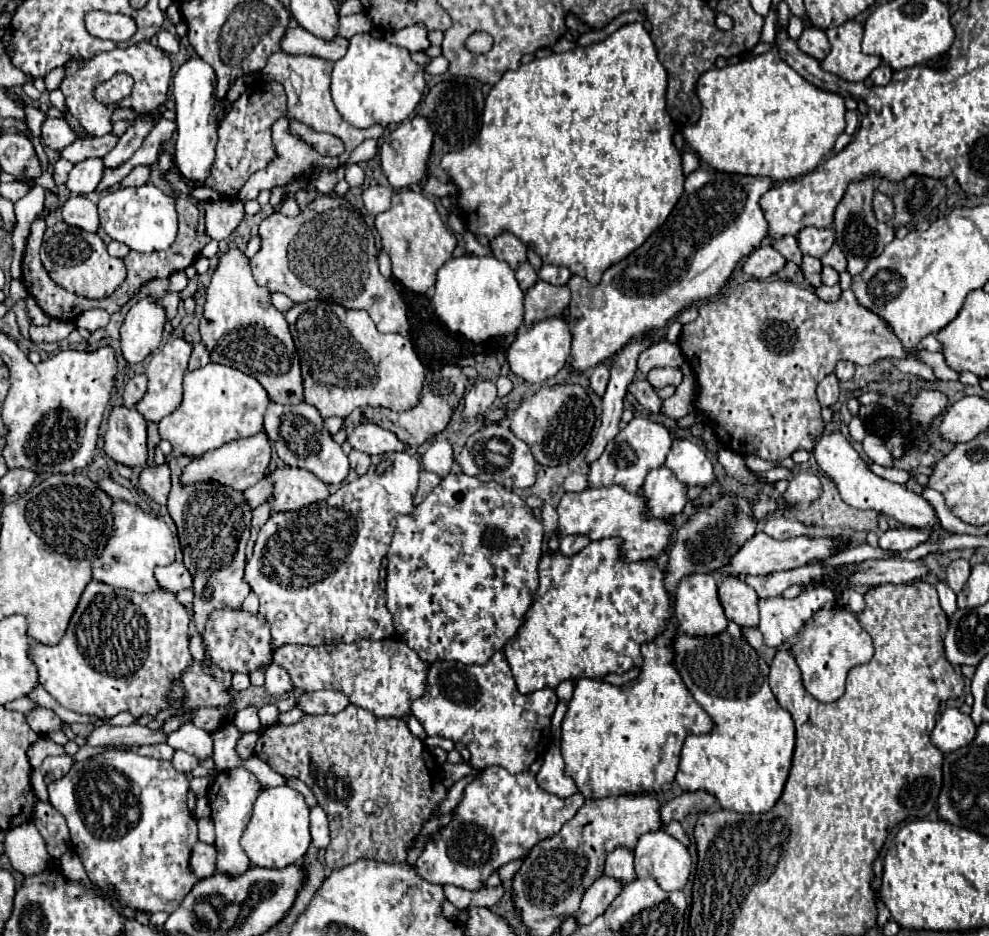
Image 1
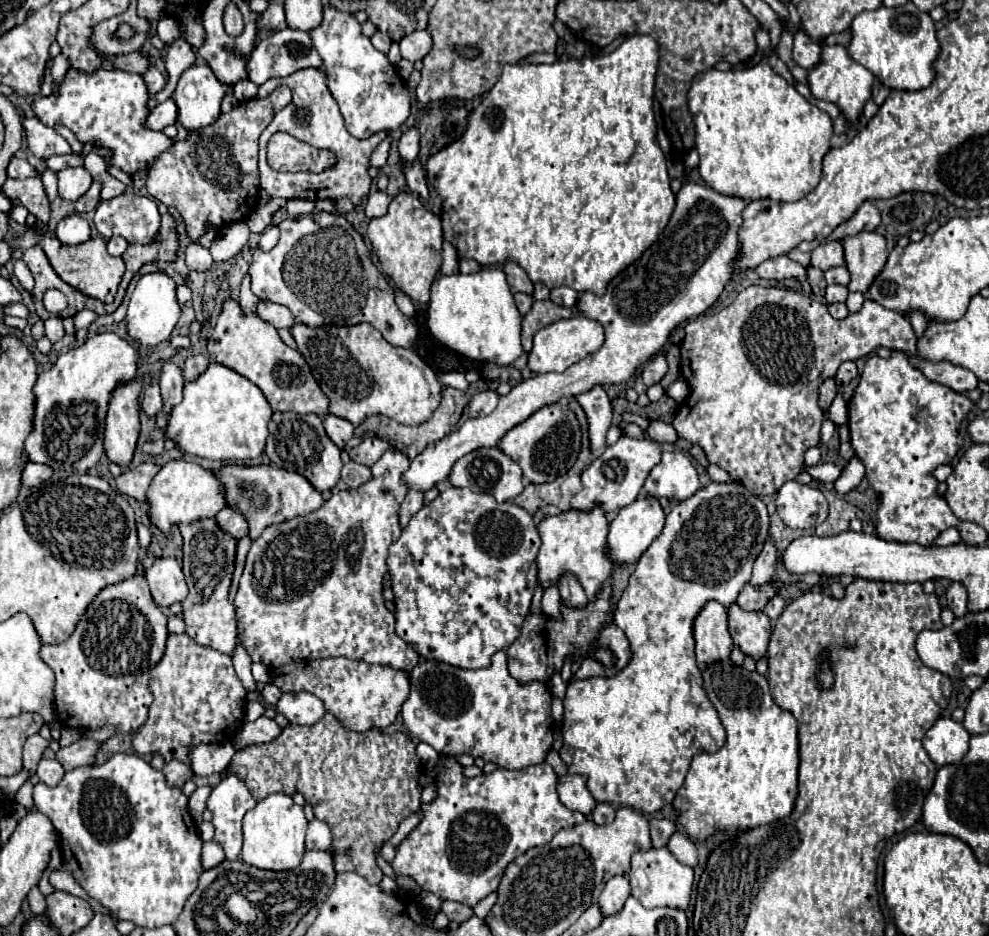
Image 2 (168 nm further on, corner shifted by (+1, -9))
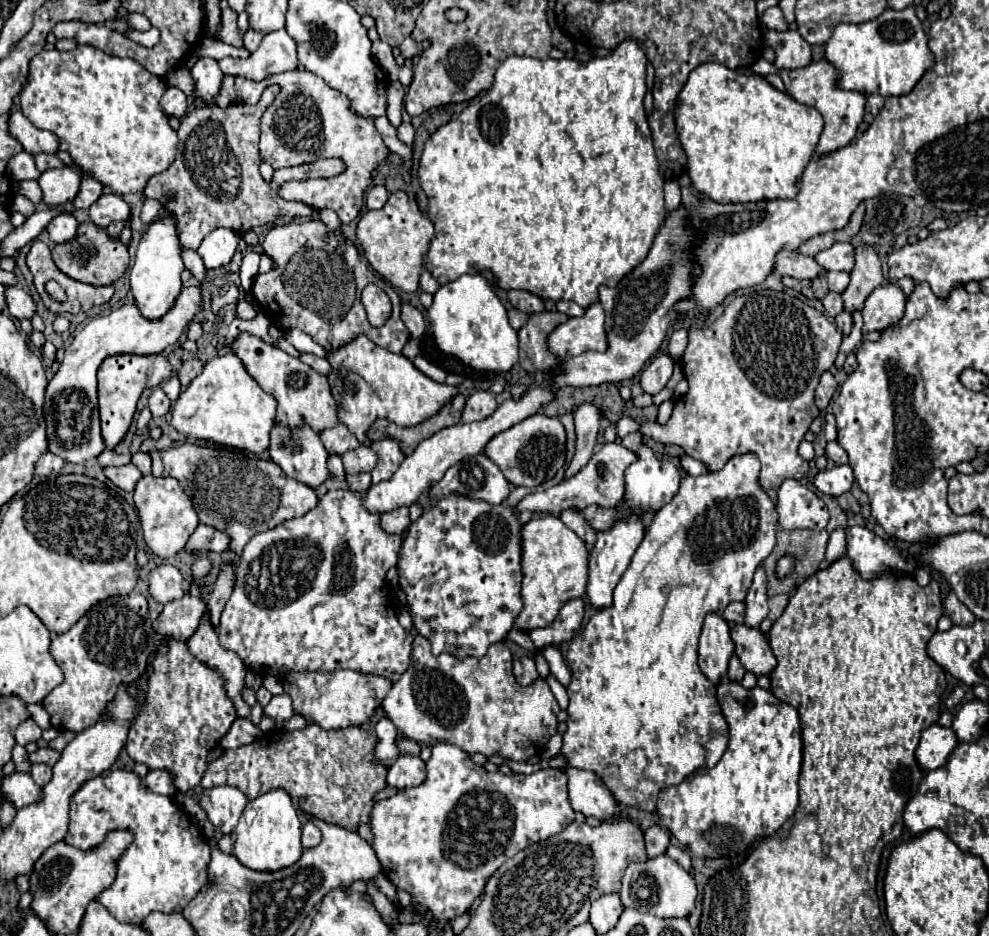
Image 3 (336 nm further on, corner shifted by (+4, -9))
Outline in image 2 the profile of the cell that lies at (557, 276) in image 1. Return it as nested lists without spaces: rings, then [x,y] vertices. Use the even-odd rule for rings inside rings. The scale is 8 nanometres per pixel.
[[[558,287],[558,289],[552,289],[552,295],[550,299],[556,303],[556,305],[562,305],[562,307],[576,307],[578,303],[578,293],[570,287]]]

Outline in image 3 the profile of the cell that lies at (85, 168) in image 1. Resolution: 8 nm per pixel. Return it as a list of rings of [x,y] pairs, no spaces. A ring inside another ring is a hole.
[[[75,167],[49,169],[41,173],[39,183],[43,189],[43,203],[47,203],[49,207],[57,207],[75,199],[75,195],[79,193],[81,175]]]

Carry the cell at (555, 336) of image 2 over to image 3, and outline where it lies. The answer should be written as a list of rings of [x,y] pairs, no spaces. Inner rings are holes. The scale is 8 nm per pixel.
[[[593,303],[585,309],[583,317],[569,319],[555,327],[547,337],[549,351],[563,359],[563,357],[577,357],[585,351],[605,351],[607,337],[603,327],[605,315],[601,303]]]

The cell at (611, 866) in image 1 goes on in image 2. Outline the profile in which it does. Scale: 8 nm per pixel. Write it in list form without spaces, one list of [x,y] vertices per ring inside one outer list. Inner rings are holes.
[[[618,875],[618,877],[612,877],[600,899],[598,899],[598,907],[602,911],[602,917],[608,917],[608,915],[616,915],[622,911],[626,899],[630,897],[630,883],[628,883],[628,877],[624,875]]]

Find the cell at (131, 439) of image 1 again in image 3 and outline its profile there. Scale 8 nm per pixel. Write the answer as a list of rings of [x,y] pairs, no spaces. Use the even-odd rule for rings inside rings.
[[[115,355],[105,359],[105,363],[97,371],[97,379],[99,379],[99,415],[101,415],[103,441],[107,449],[113,451],[123,441],[133,421],[133,413],[143,389],[149,385],[159,385],[169,375],[171,375],[171,365],[163,355],[147,355],[147,357]]]

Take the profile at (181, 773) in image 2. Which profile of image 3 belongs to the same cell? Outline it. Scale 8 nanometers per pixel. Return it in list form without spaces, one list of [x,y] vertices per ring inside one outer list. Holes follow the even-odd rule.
[[[155,769],[155,771],[149,771],[147,777],[145,777],[145,787],[149,787],[153,793],[159,793],[159,795],[173,795],[177,789],[173,785],[173,777],[169,771],[165,769]]]

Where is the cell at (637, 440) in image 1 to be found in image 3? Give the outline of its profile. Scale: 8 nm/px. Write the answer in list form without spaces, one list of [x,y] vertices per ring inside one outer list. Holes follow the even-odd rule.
[[[605,443],[599,447],[599,451],[589,459],[589,463],[571,479],[565,479],[563,483],[547,489],[547,491],[537,491],[527,495],[525,499],[521,499],[519,507],[515,509],[517,513],[521,511],[543,511],[543,513],[553,513],[559,515],[565,509],[575,509],[581,511],[589,505],[597,505],[603,509],[615,507],[617,503],[621,503],[623,495],[625,495],[625,469],[637,461],[637,455],[633,451],[629,451],[627,447],[623,447],[621,443]]]

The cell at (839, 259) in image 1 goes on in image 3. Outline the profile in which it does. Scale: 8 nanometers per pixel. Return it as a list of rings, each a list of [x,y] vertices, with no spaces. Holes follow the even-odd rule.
[[[829,271],[827,273],[827,281],[829,281],[829,289],[831,291],[843,293],[847,289],[847,285],[849,285],[849,273],[845,273],[845,271],[839,271],[839,273]]]

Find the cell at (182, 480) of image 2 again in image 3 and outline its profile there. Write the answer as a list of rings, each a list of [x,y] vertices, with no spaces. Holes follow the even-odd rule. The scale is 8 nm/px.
[[[145,475],[139,479],[133,495],[135,495],[135,505],[139,511],[147,549],[151,549],[161,559],[179,553],[193,535],[195,527],[199,525],[199,515],[195,511],[195,505],[191,503],[191,497],[183,491],[181,483],[175,477]]]

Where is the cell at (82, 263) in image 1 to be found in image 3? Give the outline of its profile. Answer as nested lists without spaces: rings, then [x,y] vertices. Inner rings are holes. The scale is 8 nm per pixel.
[[[91,221],[81,223],[81,229],[79,229],[79,233],[77,233],[77,237],[73,241],[55,245],[51,255],[53,255],[53,263],[67,277],[71,277],[75,281],[81,281],[81,283],[87,283],[87,285],[95,285],[95,287],[115,283],[125,273],[127,263],[129,263],[127,247],[121,241],[111,241],[107,237],[105,229],[93,225]]]

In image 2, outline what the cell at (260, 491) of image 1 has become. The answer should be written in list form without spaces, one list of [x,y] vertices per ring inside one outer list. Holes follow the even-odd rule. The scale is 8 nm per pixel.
[[[224,507],[222,511],[216,513],[214,519],[216,519],[216,523],[220,523],[220,529],[226,535],[232,535],[234,539],[242,539],[248,535],[248,523],[236,509]]]

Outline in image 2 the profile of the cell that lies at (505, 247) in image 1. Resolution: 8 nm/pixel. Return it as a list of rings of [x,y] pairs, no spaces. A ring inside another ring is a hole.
[[[506,261],[504,273],[506,273],[506,279],[508,279],[508,285],[510,285],[512,293],[518,293],[518,291],[528,293],[528,295],[534,293],[534,283],[526,275],[526,271],[522,267],[518,267],[514,261]]]

